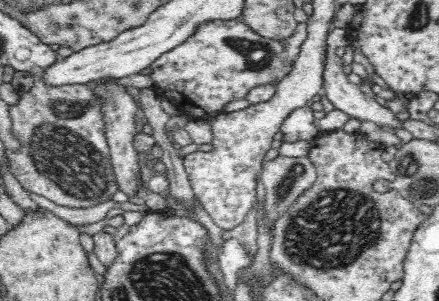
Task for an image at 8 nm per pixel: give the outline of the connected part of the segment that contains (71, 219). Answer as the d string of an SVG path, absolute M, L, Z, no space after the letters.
M28 193L28 196L30 196L40 208L50 210L54 215L61 217L69 224L74 224L74 226L92 225L110 216L113 212L138 211L143 215L149 212L149 208L146 204L137 205L130 201L119 203L110 199L110 201L106 201L106 203L100 203L100 205L93 205L92 207L70 208L56 205L53 201L36 193Z

